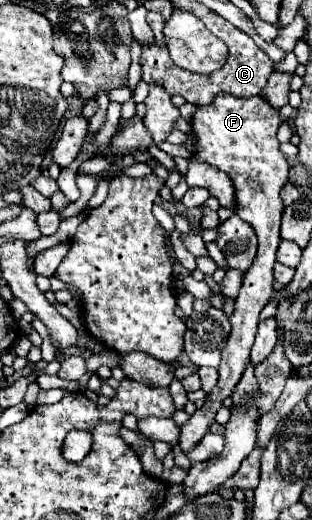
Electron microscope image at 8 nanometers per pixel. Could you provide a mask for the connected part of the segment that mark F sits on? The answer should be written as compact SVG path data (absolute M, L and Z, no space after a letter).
M220 93L212 105L198 107L192 117L192 129L198 145L198 151L194 157L230 175L236 187L236 215L254 227L258 235L258 255L252 267L244 275L240 297L236 299L236 311L230 317L232 331L222 353L222 363L218 367L220 371L218 385L214 387L214 391L208 393L206 405L200 407L180 431L180 449L184 453L194 449L200 443L200 439L210 431L210 425L214 423L218 409L208 409L208 405L214 403L214 407L218 407L222 399L232 395L236 383L240 381L244 367L250 359L250 347L254 343L258 315L262 307L270 301L274 291L272 267L276 263L276 249L280 245L280 217L284 209L280 191L288 181L288 163L286 163L286 157L280 153L278 149L280 143L276 139L276 129L280 123L282 123L282 117L278 109L274 109L260 95L240 99L240 97Z

